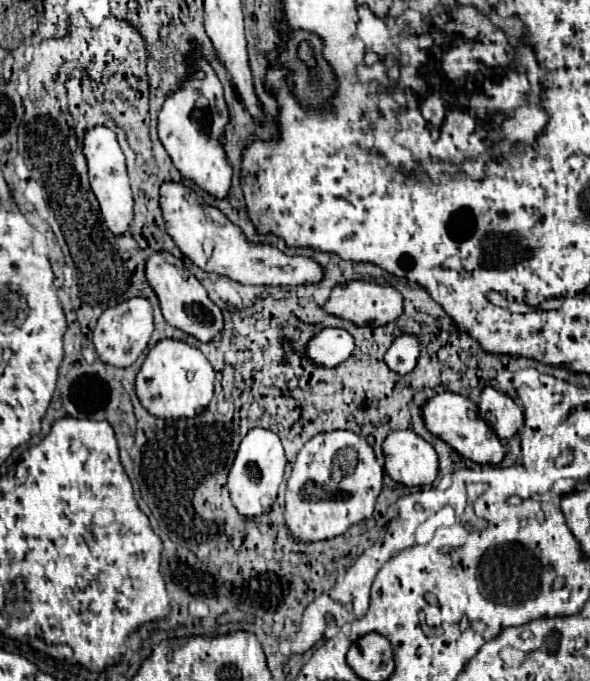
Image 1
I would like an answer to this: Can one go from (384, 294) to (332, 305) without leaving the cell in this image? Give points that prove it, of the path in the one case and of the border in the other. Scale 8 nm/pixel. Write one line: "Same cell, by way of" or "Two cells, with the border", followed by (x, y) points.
Same cell, by way of (345, 301)

